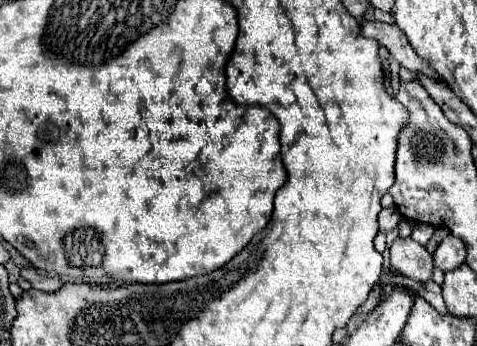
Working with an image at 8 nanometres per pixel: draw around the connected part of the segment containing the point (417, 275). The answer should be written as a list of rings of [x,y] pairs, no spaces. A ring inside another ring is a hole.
[[[398,237],[390,247],[390,265],[402,275],[426,283],[432,279],[432,255],[410,237]]]

